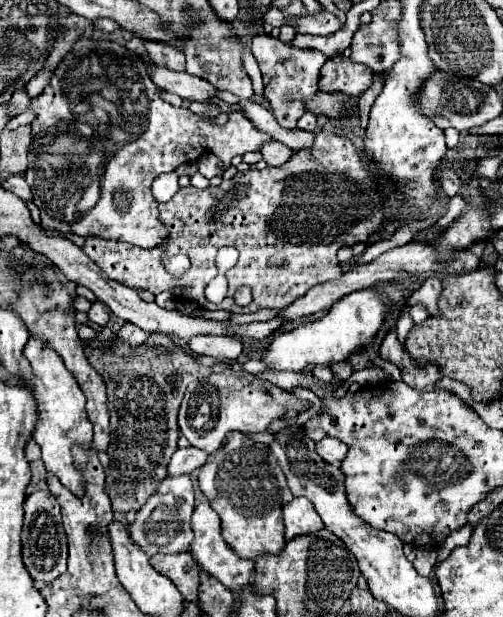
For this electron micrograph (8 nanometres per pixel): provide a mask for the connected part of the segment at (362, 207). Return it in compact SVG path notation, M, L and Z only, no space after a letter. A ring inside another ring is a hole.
M317 132L311 150L293 150L291 158L289 158L283 166L277 166L277 168L267 166L265 170L249 168L247 172L237 172L231 180L223 180L219 186L207 186L205 190L197 190L197 188L193 188L193 186L185 186L185 188L179 188L179 190L175 192L175 196L173 196L169 202L159 202L159 220L163 222L163 226L167 226L167 232L169 232L169 234L167 234L167 238L165 238L159 246L155 246L155 248L147 248L147 250L145 250L145 248L139 248L139 246L123 244L123 242L117 242L117 240L95 238L95 236L85 238L85 244L83 244L81 248L83 248L85 254L107 274L107 278L111 278L111 280L115 280L115 282L119 282L119 284L123 284L123 286L129 286L129 288L145 288L145 290L149 290L149 292L153 292L153 294L171 292L177 300L181 300L181 302L193 302L193 304L197 304L197 306L201 306L201 308L207 308L207 310L229 310L229 312L257 312L257 310L261 310L261 308L275 308L275 310L279 310L279 308L291 304L295 298L303 296L309 288L313 288L313 286L317 286L317 284L321 284L321 282L325 282L325 280L335 280L335 278L339 278L339 276L343 274L343 270L341 270L341 266L339 266L339 260L337 260L337 250L339 250L341 246L353 246L353 244L357 244L357 242L365 242L373 232L377 232L377 230L381 230L381 228L385 226L385 222L381 222L381 216L379 216L379 218L373 218L373 210L375 210L375 208L381 212L381 190L379 190L379 186L377 186L377 180L375 180L371 174L367 174L367 166L365 166L365 162L361 160L361 156L359 156L357 148L353 146L353 142L351 142L347 136L337 136L337 134L333 134L333 132ZM223 246L233 246L233 248L237 248L237 250L239 250L239 262L237 262L231 270L227 270L229 290L227 290L225 300L223 300L221 304L211 304L211 302L205 300L203 290L205 290L205 286L209 284L209 280L213 280L213 278L217 276L215 254L217 254L217 250L223 248ZM165 254L185 254L185 256L189 256L189 260L191 260L189 272L183 274L181 278L167 276L167 272L165 272L163 266L161 266L161 258L163 258ZM241 286L249 286L251 292L253 292L253 300L251 300L249 306L237 306L237 304L235 304L235 292L237 292Z

